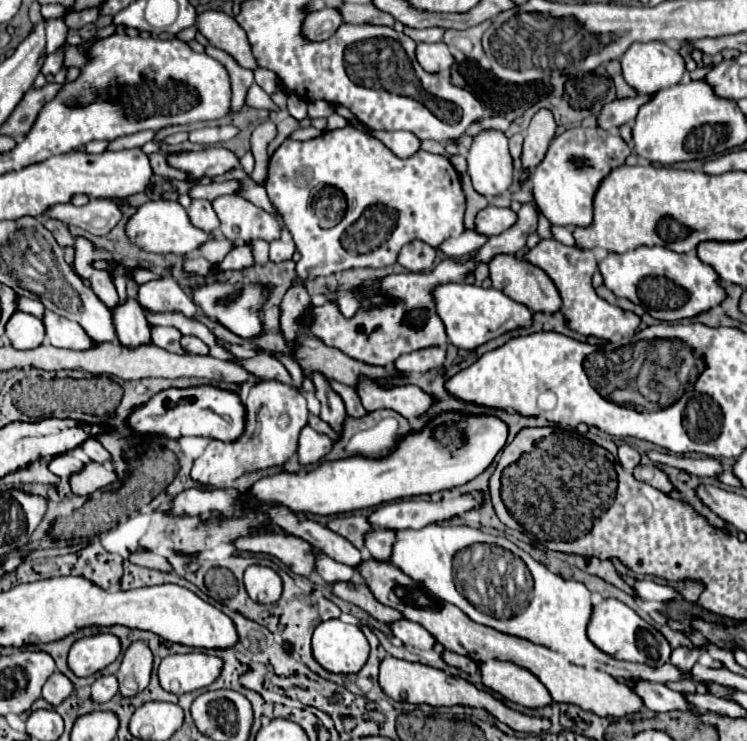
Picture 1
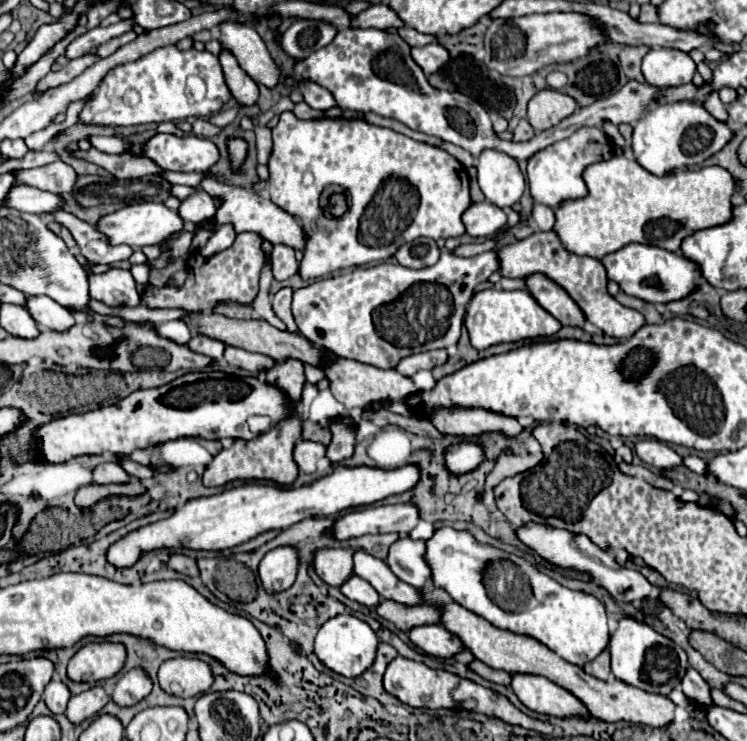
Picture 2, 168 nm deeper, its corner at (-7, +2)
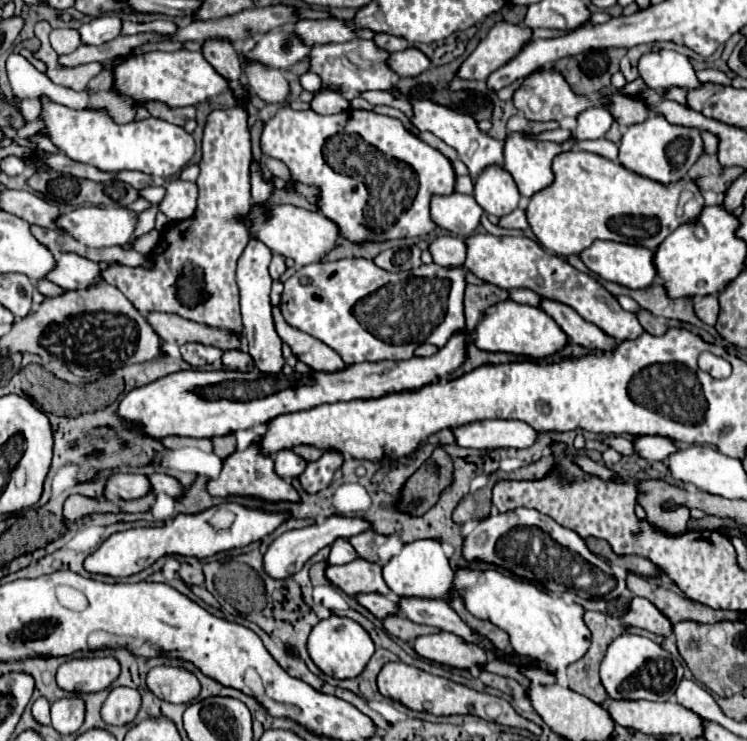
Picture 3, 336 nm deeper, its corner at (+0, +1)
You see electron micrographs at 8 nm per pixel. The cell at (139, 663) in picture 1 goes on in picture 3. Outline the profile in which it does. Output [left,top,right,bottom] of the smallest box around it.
[101,687,141,725]

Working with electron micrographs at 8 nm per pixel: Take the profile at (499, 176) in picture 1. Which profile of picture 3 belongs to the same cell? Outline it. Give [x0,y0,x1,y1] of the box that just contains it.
[475,165,521,217]

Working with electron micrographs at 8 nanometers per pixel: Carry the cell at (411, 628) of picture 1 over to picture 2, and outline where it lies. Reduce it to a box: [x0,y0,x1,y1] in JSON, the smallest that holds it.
[408,624,464,658]

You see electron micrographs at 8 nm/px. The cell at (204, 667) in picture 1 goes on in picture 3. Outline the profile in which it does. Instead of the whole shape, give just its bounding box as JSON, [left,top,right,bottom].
[147,667,199,703]

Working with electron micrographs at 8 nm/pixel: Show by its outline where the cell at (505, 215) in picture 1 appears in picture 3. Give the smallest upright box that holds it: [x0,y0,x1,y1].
[431,195,483,237]

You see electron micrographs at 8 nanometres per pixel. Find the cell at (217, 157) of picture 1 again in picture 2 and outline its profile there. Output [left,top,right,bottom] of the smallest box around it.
[132,134,220,172]

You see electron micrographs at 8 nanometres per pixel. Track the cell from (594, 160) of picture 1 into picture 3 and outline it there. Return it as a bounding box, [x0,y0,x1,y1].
[503,133,573,197]

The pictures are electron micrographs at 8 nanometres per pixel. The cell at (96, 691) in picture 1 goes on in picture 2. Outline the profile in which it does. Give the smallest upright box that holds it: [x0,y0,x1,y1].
[66,686,110,724]

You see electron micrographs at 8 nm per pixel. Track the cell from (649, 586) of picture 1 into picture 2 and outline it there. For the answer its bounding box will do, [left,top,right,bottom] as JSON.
[518,524,654,604]

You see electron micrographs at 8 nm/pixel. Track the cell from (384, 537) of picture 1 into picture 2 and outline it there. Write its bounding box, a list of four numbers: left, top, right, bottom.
[386,534,430,588]

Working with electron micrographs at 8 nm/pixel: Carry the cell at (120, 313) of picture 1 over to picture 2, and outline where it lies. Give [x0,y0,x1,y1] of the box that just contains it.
[90,270,140,308]

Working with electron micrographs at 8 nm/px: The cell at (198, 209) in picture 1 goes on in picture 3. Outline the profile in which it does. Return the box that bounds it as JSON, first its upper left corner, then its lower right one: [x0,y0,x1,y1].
[159,179,197,223]

